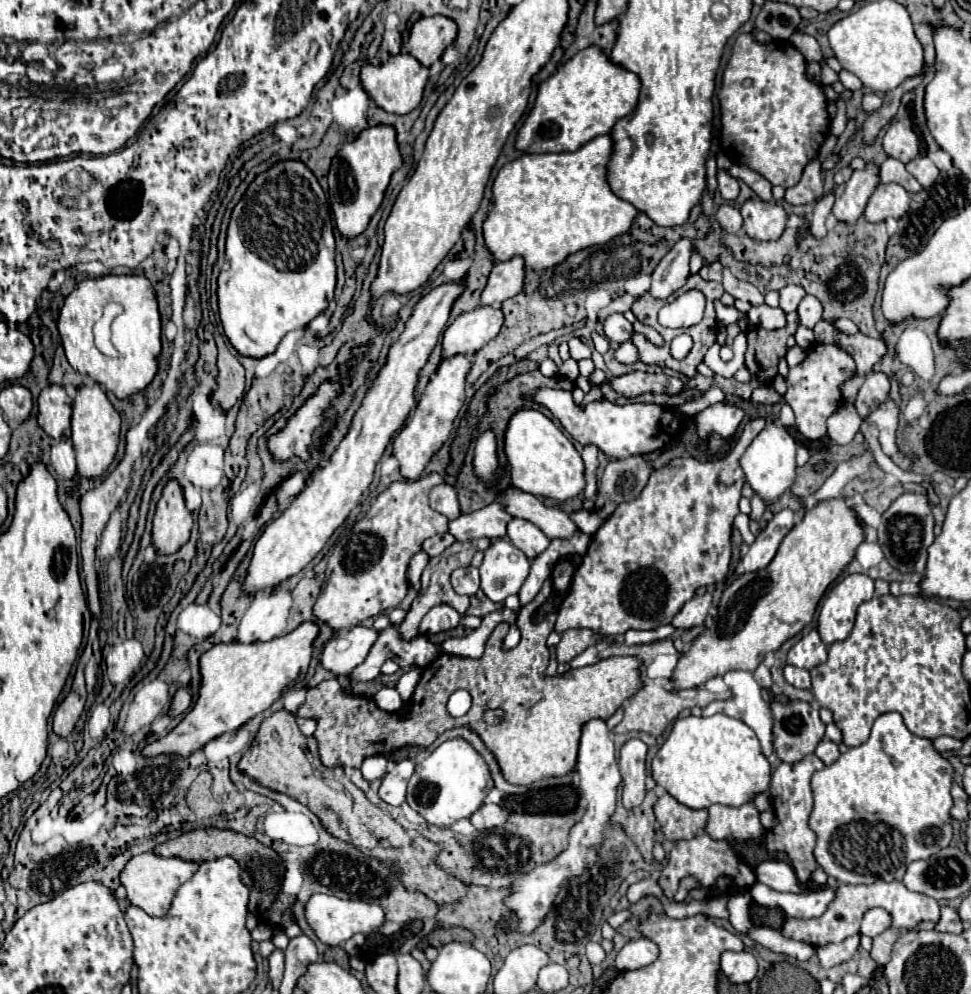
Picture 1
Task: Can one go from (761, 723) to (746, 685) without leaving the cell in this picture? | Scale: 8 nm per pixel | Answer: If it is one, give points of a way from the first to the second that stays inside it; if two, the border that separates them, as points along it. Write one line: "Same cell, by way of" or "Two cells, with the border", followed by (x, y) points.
Same cell, by way of (749, 704)

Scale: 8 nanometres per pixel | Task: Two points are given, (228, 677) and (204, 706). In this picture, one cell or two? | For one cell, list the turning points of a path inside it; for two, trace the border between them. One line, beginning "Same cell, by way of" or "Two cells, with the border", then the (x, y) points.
Same cell, by way of (222, 695)

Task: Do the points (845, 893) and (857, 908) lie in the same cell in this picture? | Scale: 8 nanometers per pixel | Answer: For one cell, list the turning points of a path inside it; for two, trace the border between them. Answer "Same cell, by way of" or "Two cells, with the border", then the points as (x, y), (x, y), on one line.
Same cell, by way of (849, 901)

